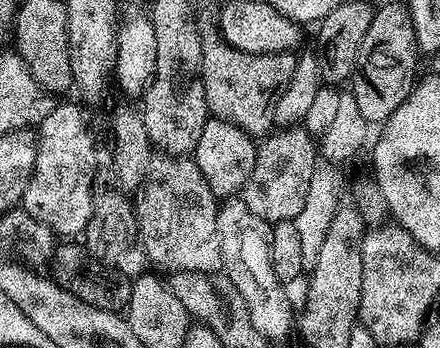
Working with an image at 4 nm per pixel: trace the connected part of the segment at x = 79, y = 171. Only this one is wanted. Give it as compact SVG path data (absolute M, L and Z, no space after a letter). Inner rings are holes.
M54 104L51 115L43 119L36 134L37 154L34 171L23 200L23 208L39 219L54 234L73 239L84 234L85 224L95 215L93 181L99 172L97 141L85 126L85 117L77 105Z

